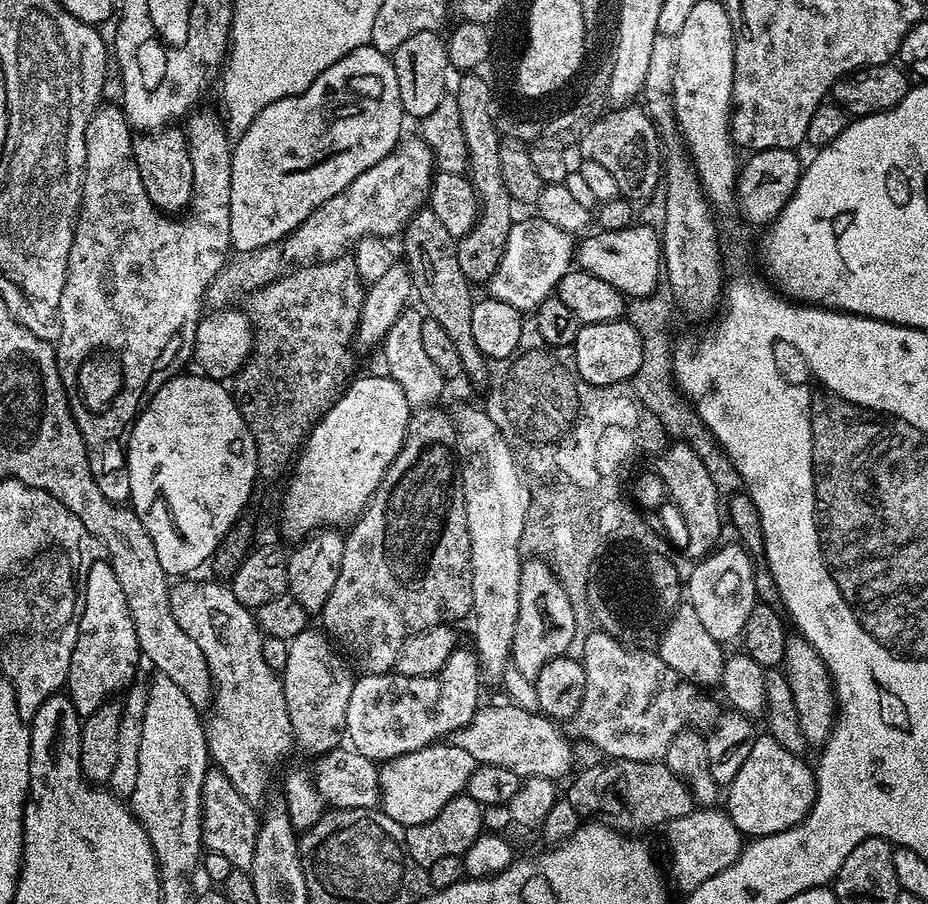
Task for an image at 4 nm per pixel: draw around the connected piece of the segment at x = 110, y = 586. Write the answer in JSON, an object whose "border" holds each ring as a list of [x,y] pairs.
{"border":[[[107,559],[94,561],[88,573],[85,576],[83,573],[82,607],[75,628],[76,644],[74,640],[71,645],[66,695],[75,706],[77,716],[87,718],[108,703],[110,698],[123,693],[137,679],[136,663],[142,660],[132,615],[126,606],[126,594],[122,594],[122,585],[118,583]]]}

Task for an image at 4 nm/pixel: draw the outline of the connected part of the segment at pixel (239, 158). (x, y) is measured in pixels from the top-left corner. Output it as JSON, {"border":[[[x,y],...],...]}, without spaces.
{"border":[[[371,46],[354,50],[334,62],[334,66],[322,70],[305,92],[270,102],[270,106],[263,108],[254,122],[250,122],[231,149],[228,203],[231,247],[243,254],[280,243],[296,231],[315,208],[346,190],[358,174],[370,170],[370,166],[390,155],[402,139],[400,127],[404,120],[406,113],[398,94],[398,74],[394,74],[391,59]]]}

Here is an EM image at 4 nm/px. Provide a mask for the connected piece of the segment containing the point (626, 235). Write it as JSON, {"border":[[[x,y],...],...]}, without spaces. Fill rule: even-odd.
{"border":[[[636,222],[622,229],[596,230],[593,236],[587,236],[574,248],[575,263],[583,271],[594,274],[594,278],[602,278],[602,282],[610,282],[610,286],[624,293],[625,297],[651,295],[654,289],[652,276],[659,277],[662,272],[662,240],[657,229]]]}

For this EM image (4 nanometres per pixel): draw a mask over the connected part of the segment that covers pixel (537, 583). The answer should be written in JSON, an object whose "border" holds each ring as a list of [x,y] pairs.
{"border":[[[539,558],[521,563],[518,582],[518,616],[514,622],[512,664],[528,679],[535,679],[546,662],[565,655],[576,636],[578,621],[566,590],[558,582],[550,565]]]}

